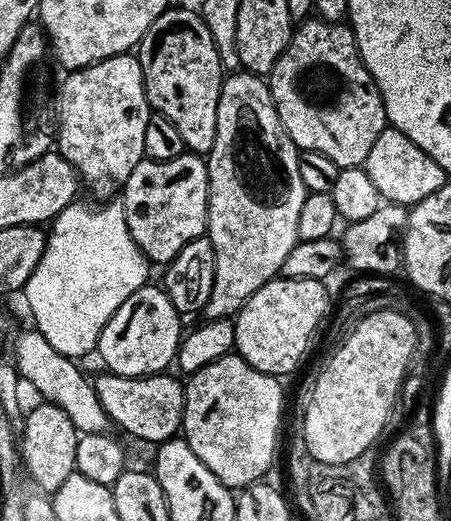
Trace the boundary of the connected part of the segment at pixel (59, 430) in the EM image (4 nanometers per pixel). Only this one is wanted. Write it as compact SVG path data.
M37 403L37 408L23 417L22 433L18 438L23 471L33 480L41 493L51 494L76 471L76 442L78 433L74 422L57 404Z

